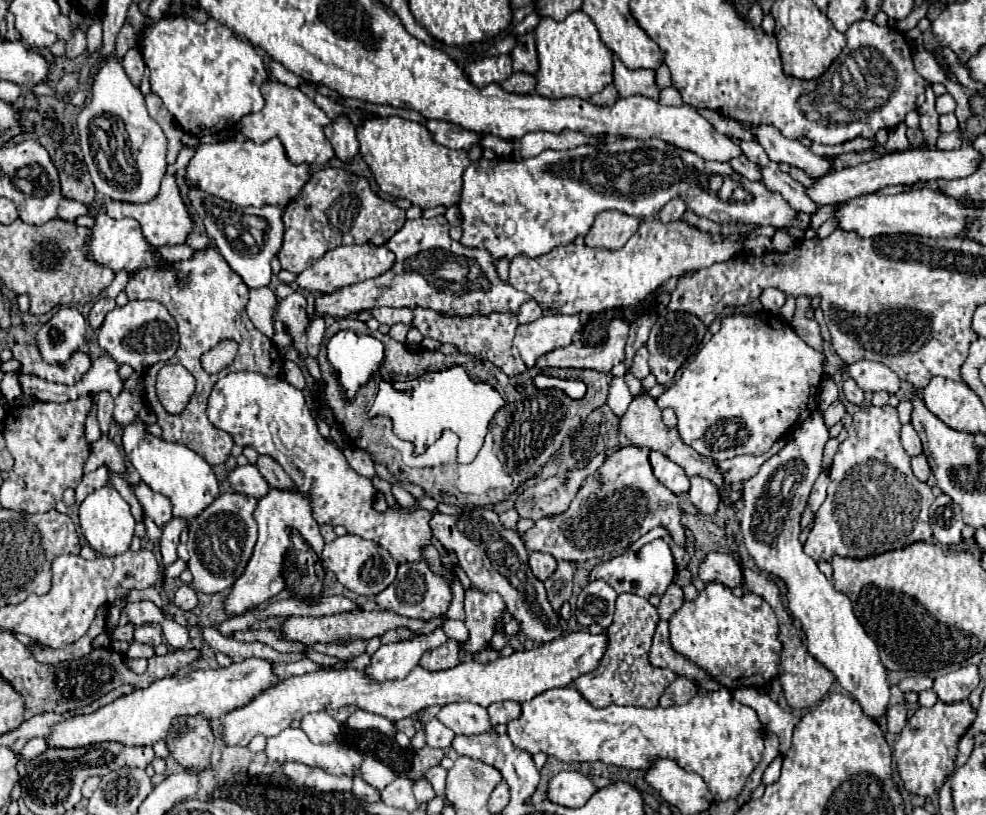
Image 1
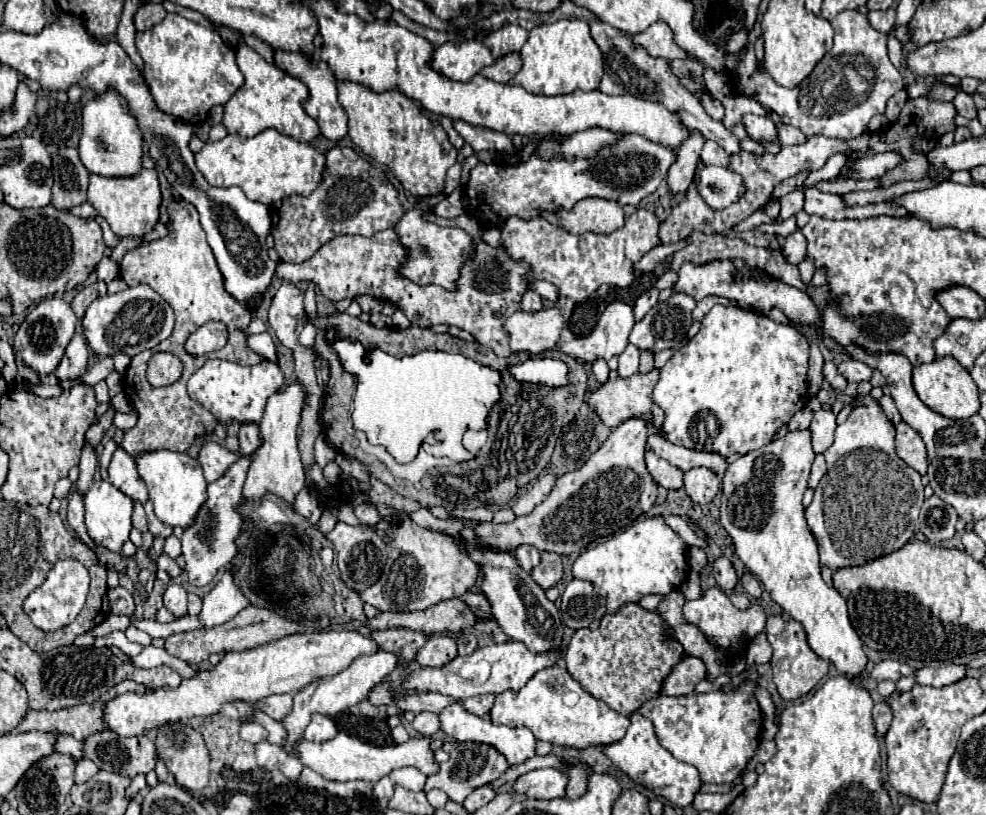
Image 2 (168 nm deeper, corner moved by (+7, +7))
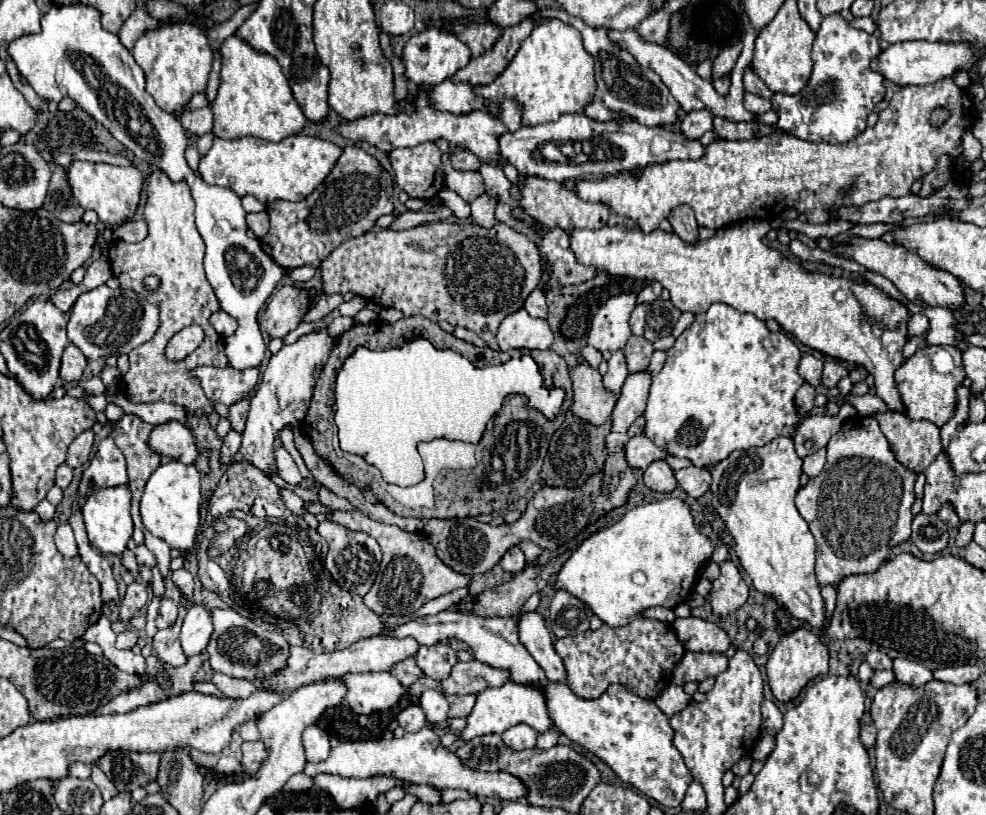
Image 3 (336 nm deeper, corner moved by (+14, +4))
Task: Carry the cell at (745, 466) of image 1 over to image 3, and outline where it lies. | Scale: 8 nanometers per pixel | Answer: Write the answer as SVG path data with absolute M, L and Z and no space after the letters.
M644 434L632 436L626 442L626 462L630 468L646 468L650 462L662 460L664 456L666 452L662 448L656 448L656 444L652 444L652 440L648 440Z

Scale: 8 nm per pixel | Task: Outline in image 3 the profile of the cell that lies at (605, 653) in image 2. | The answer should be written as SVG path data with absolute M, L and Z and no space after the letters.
M636 618L622 628L602 624L598 630L556 640L554 650L564 660L568 686L580 698L598 698L612 682L620 682L648 700L654 700L672 682L672 670L686 652L672 626L652 618Z

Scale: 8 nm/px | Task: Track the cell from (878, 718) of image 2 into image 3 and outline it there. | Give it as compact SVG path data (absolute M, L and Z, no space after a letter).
M864 712L862 720L860 720L860 742L864 744L864 748L872 748L876 742L876 728L874 722L870 718L870 712Z

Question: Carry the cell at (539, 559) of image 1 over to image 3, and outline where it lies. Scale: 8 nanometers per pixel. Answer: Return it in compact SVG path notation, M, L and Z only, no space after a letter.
M518 546L510 548L510 550L508 550L508 552L502 556L500 566L502 566L502 570L506 570L506 572L510 572L510 574L522 572L522 570L524 570L524 566L526 566L524 552L522 552Z

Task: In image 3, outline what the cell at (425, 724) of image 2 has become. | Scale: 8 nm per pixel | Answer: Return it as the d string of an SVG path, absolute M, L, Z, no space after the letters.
M408 702L408 706L396 714L396 720L406 732L418 732L422 726L426 726L424 710L414 702Z

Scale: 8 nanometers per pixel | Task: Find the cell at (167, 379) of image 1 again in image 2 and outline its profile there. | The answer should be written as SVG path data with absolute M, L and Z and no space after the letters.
M153 353L147 369L147 381L155 387L175 383L183 373L183 363L173 353Z

